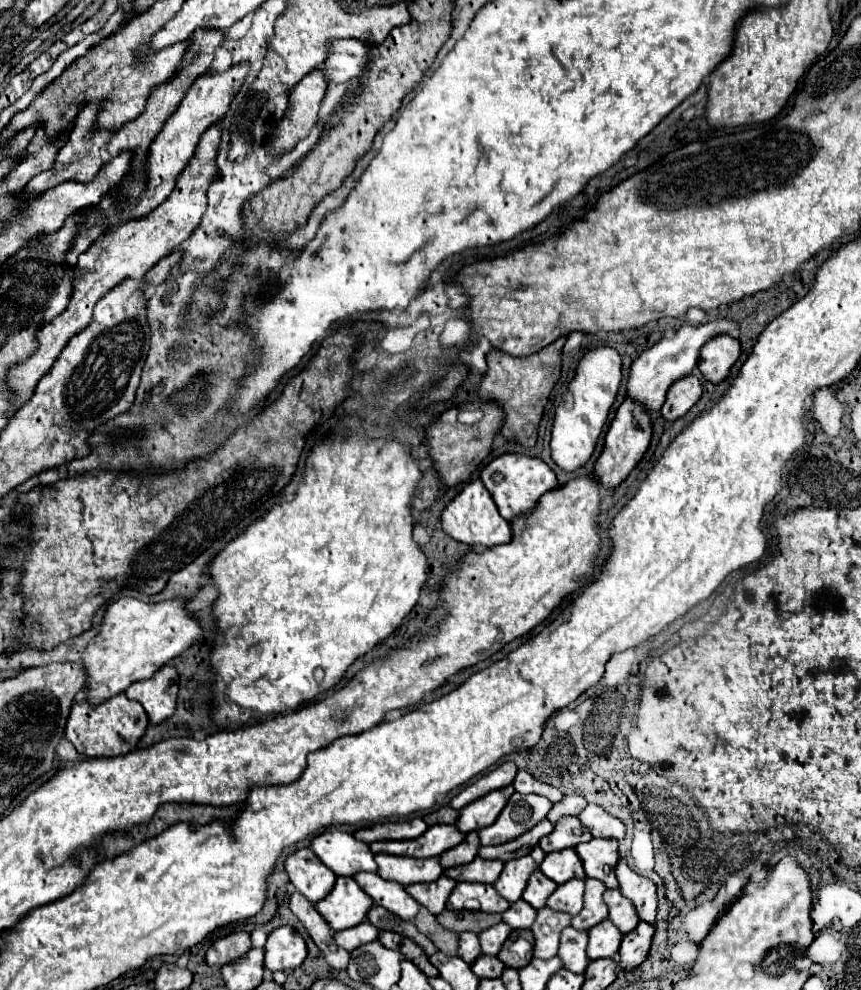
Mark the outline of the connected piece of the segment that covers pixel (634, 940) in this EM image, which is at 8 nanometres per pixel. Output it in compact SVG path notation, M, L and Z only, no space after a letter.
M641 921L637 929L633 929L631 933L623 935L623 941L619 947L619 965L623 971L635 969L647 959L653 935L655 935L655 925L645 921Z

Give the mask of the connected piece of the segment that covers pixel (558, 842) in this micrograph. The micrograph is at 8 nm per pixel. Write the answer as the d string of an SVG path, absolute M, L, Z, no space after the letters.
M563 817L555 823L555 831L539 841L539 847L545 853L553 853L553 851L563 851L563 849L575 847L575 845L591 841L591 839L593 839L593 835L589 833L587 827L581 825L581 821L577 817Z

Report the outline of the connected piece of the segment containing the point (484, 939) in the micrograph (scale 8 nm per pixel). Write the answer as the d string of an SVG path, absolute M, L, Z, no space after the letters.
M499 923L499 925L493 925L491 929L485 929L481 935L479 935L479 941L481 941L481 951L485 955L497 955L503 947L503 943L507 941L507 937L511 935L511 927L507 923Z

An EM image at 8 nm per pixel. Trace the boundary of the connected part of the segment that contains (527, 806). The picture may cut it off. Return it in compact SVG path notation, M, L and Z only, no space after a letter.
M513 793L497 821L479 831L481 845L501 845L513 841L543 821L551 807L553 803L547 797Z

